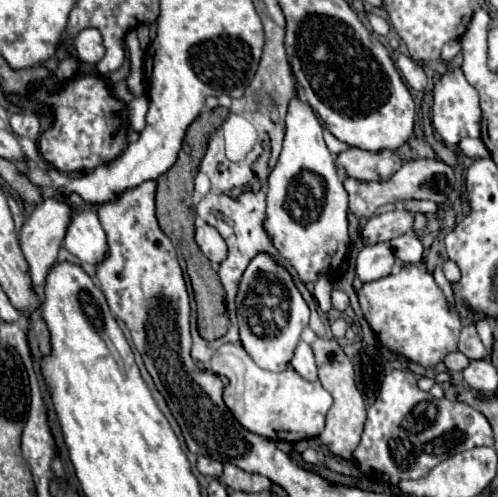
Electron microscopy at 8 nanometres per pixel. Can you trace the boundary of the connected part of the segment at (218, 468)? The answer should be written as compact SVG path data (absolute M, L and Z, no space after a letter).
M200 456L198 458L198 472L210 478L220 478L222 476L222 464L208 458L208 456Z

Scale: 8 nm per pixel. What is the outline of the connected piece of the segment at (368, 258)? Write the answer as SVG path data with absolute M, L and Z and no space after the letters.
M388 242L376 246L364 246L356 258L356 276L362 282L384 278L392 272L394 254Z

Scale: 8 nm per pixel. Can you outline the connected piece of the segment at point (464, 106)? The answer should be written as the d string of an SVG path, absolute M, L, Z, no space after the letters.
M456 68L444 74L433 89L432 124L436 132L442 136L444 144L456 148L458 142L466 136L480 138L482 113L479 104L479 95L476 89L466 80L462 70Z

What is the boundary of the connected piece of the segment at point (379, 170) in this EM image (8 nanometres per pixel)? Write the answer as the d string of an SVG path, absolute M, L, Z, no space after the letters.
M350 148L334 160L336 168L342 168L346 176L364 180L364 182L380 182L388 180L400 166L402 160L396 152L382 150L382 152L368 152L360 148Z

